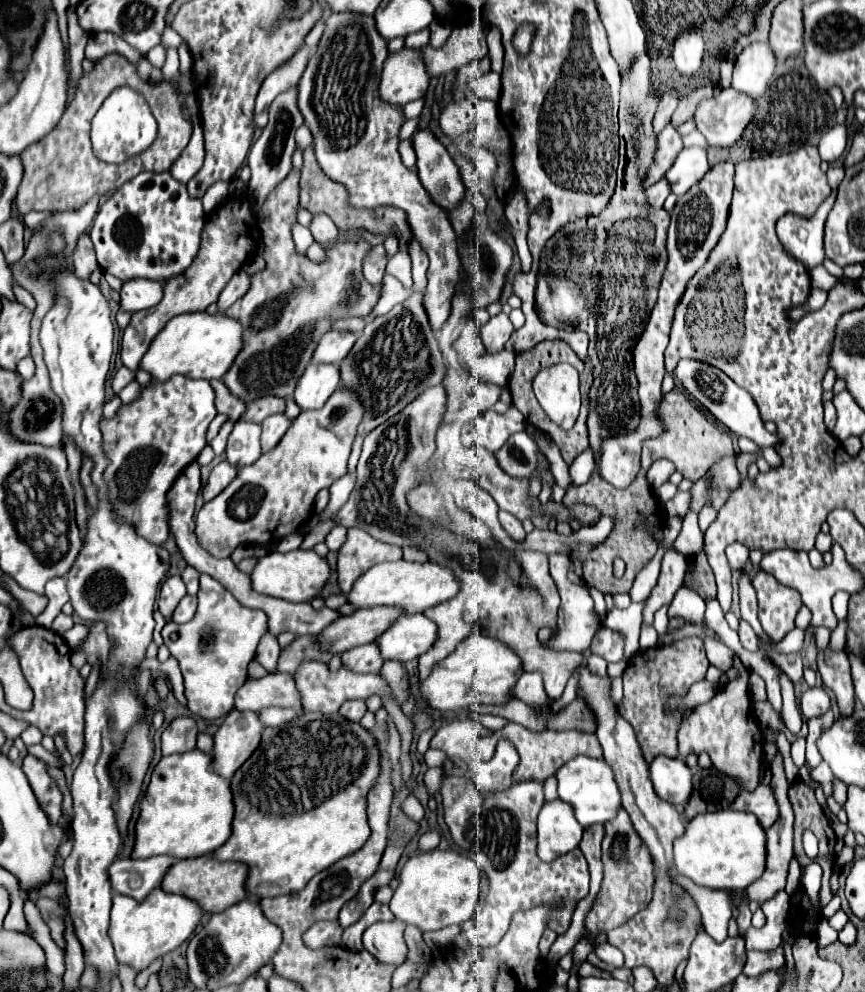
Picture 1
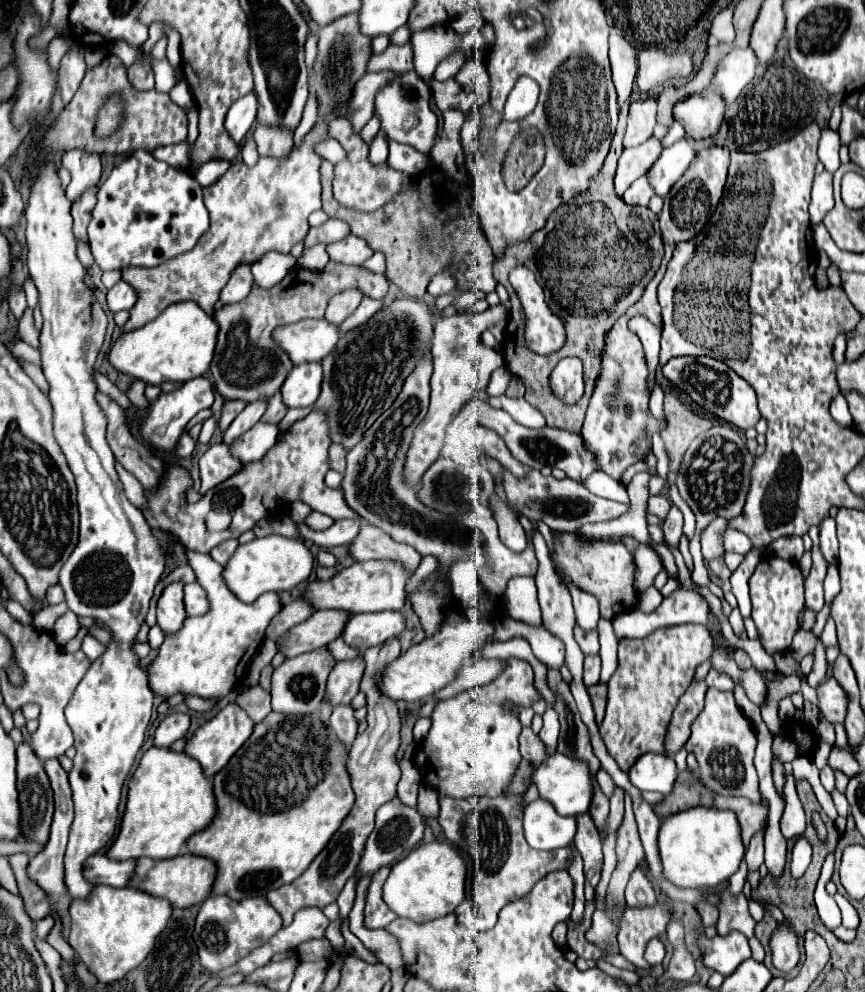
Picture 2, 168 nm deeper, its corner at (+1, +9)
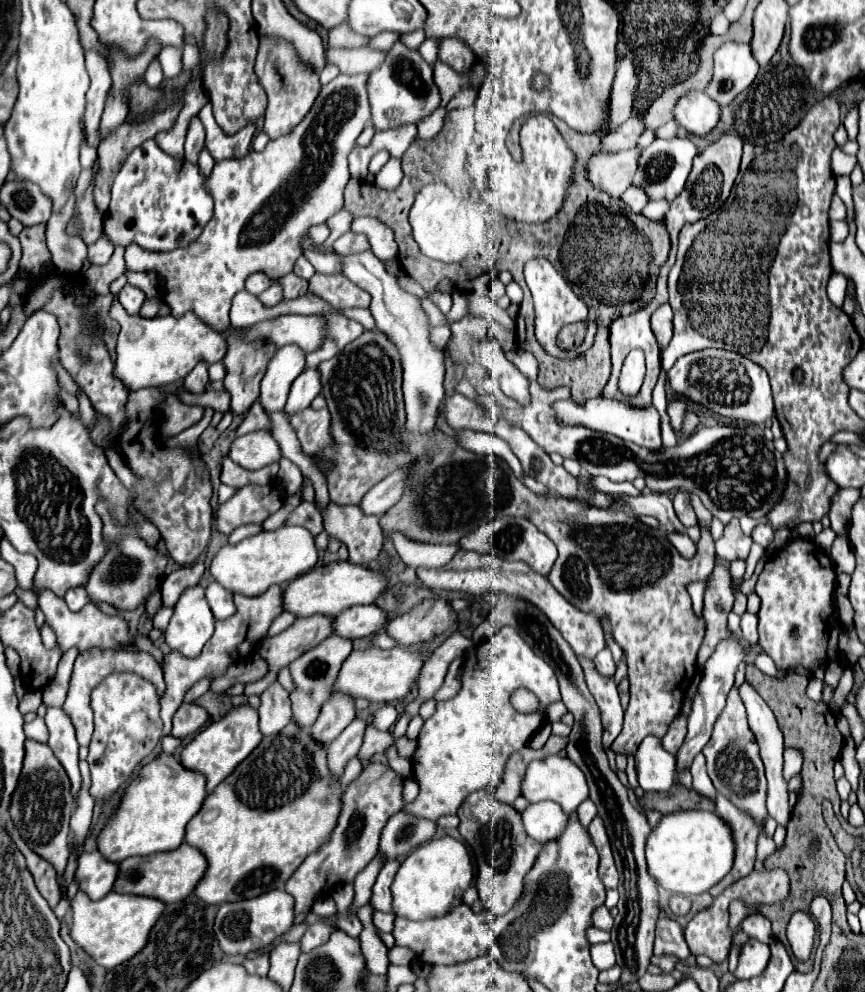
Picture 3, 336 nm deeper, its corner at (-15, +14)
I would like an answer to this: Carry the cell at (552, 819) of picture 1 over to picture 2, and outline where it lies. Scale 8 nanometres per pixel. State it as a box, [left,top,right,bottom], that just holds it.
[524,799,576,851]

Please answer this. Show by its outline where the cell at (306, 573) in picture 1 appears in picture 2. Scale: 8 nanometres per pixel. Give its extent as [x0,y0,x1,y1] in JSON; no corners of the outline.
[224,535,314,603]

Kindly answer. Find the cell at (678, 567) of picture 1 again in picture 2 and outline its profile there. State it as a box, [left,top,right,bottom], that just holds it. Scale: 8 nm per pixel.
[664,505,682,549]

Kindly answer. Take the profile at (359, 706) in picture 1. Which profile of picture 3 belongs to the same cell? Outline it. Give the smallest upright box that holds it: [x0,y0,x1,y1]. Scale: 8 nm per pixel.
[328,720,366,780]

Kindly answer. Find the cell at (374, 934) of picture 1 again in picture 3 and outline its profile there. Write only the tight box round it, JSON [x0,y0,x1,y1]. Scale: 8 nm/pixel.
[370,860,400,912]

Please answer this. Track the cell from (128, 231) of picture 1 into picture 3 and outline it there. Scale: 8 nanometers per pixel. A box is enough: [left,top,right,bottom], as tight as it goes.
[104,140,212,252]

